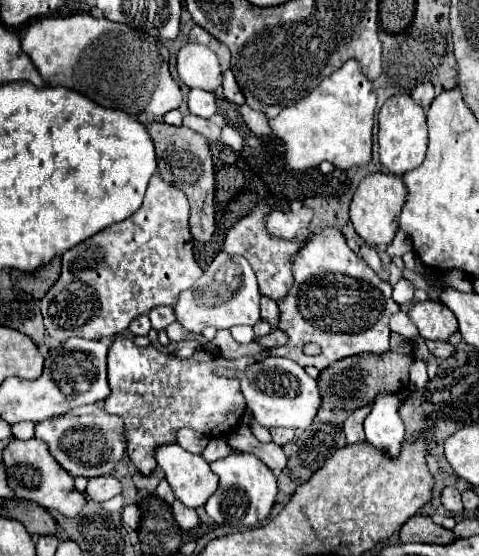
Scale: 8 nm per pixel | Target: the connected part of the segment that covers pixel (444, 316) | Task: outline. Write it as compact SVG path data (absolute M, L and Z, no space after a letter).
M439 301L415 303L409 311L409 319L417 325L423 339L447 341L457 331L457 319L449 307Z

